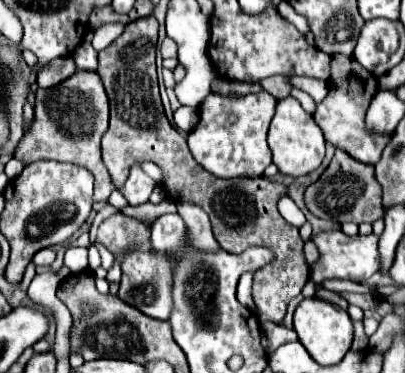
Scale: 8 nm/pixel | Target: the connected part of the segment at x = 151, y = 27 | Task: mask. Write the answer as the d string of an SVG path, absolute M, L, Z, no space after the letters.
M153 16L139 18L127 24L125 32L99 52L99 76L105 84L111 102L109 130L101 140L103 162L117 188L127 180L133 162L155 162L167 176L165 190L177 200L189 200L201 206L213 226L215 240L225 252L241 254L253 246L265 246L273 250L273 262L259 268L253 276L253 300L257 316L281 324L287 304L295 298L309 280L309 266L303 258L303 240L299 230L291 226L277 210L277 200L285 194L285 186L267 178L239 178L221 180L209 174L195 162L187 148L187 140L165 118L155 72L155 48L157 48L157 20Z

